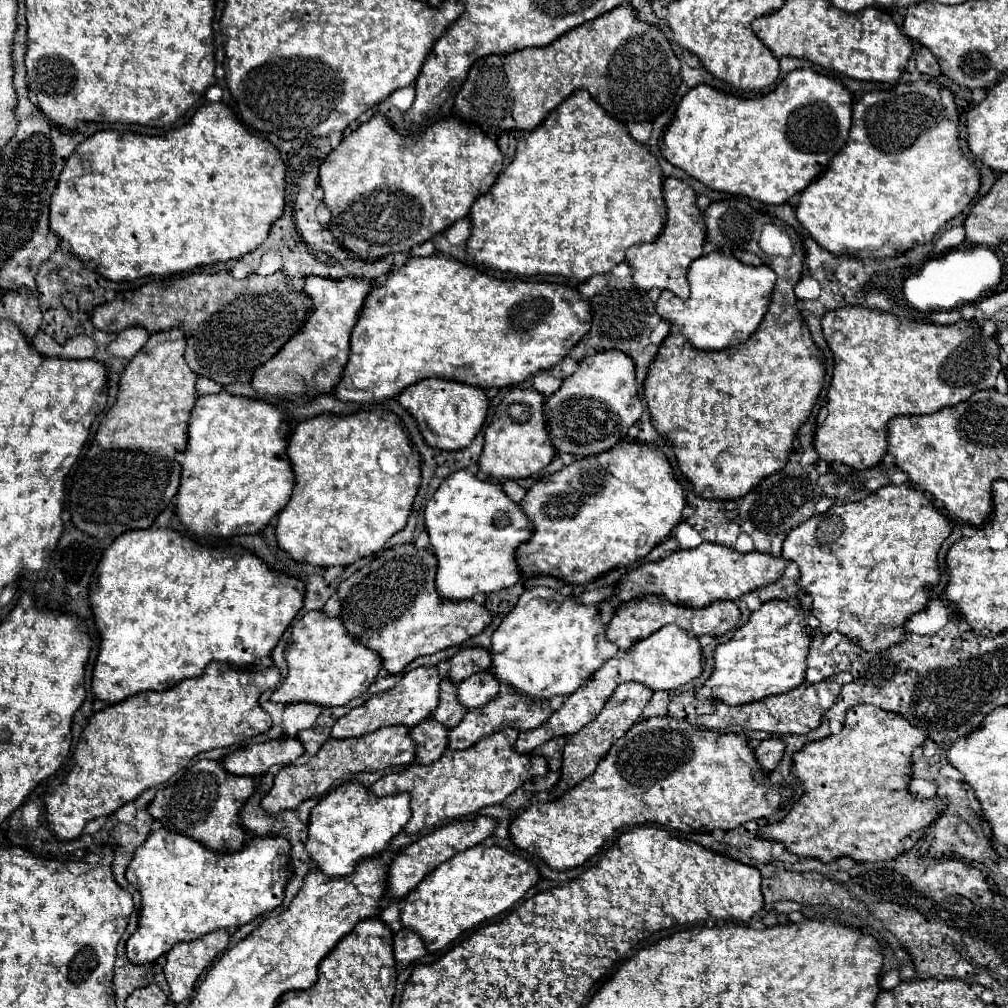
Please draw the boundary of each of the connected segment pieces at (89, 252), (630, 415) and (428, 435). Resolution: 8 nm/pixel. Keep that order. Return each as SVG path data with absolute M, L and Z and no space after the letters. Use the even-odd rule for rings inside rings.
M225 102L203 104L189 124L165 138L101 130L75 150L51 196L51 232L67 240L81 260L97 262L99 274L113 282L191 272L197 266L237 260L265 242L271 224L285 208L283 158L271 142L251 134Z
M599 352L579 360L573 376L565 378L563 386L545 402L545 418L549 438L561 454L591 456L613 448L627 436L631 424L643 414L643 404L637 392L633 360L625 352Z
M425 378L417 384L405 388L399 398L401 406L413 414L419 424L419 430L431 448L441 450L459 450L471 444L471 440L479 434L487 418L487 396L481 388L469 386L455 380L443 378Z

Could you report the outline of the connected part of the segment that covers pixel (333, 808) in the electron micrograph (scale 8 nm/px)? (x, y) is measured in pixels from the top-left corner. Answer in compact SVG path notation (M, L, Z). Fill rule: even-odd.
M345 782L319 800L309 820L307 852L315 866L327 876L347 876L355 870L357 862L377 852L383 852L391 838L395 838L409 822L409 796L393 794L375 798L361 782Z

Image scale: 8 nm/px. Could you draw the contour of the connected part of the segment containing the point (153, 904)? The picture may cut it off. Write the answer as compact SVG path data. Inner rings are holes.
M165 828L151 832L147 842L141 848L137 848L125 872L127 880L141 892L139 928L127 940L127 958L133 964L151 964L161 954L167 954L171 946L179 942L195 940L197 936L203 936L219 928L235 930L251 922L255 916L275 910L277 906L281 906L285 896L287 872L289 872L289 840L285 838L255 836L239 852L221 854L211 848L205 848L201 842L189 836L173 834Z

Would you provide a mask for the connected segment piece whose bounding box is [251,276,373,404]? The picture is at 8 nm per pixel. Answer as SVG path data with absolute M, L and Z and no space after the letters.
M309 276L305 282L305 292L309 292L313 300L313 312L309 314L301 332L297 332L269 362L255 370L251 380L253 388L259 394L281 396L285 400L293 400L303 404L317 394L331 392L349 358L349 338L351 330L359 320L365 298L373 290L373 282L365 282L361 278L341 278L329 280L321 276Z

